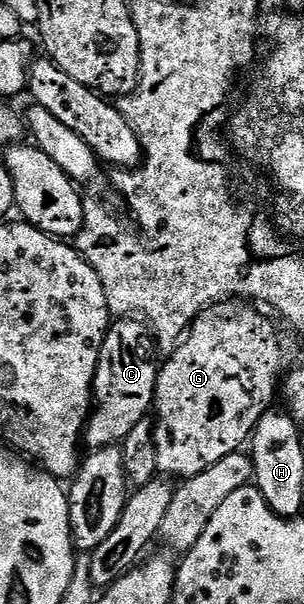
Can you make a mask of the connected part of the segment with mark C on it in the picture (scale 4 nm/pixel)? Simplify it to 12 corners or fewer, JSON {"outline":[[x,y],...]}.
{"outline":[[120,319],[92,384],[89,450],[120,445],[156,399],[154,334]]}

